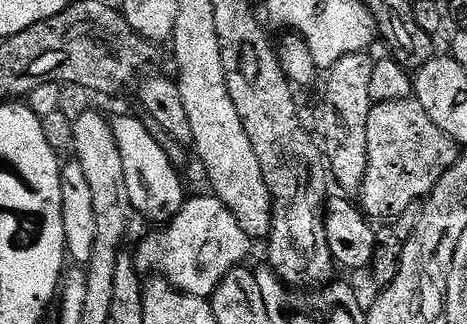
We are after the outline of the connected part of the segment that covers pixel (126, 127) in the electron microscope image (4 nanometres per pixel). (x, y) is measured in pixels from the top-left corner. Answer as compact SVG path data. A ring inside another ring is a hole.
M132 116L113 117L116 146L120 146L120 158L124 162L124 186L128 186L131 209L137 215L139 212L144 219L155 220L155 225L162 226L173 220L182 209L188 199L188 192L182 189L182 180L174 169L177 167L175 161L170 159L167 147L162 146L163 141L155 135L151 125L145 119L142 120Z

